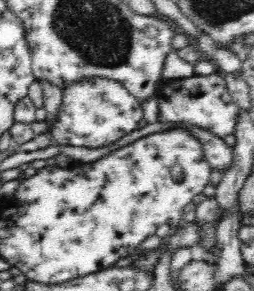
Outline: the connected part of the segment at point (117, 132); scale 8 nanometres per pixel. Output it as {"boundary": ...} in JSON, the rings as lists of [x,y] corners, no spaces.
{"boundary":[[[107,78],[80,80],[62,89],[62,106],[50,124],[52,141],[58,145],[104,148],[138,129],[142,112],[139,100],[119,82]]]}

